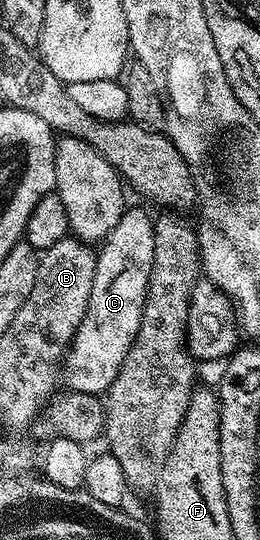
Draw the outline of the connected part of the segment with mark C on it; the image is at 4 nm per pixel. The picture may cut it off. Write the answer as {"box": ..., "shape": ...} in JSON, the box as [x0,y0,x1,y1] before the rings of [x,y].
{"box":[62,207,154,396],"shape":[[[129,207],[122,218],[118,218],[118,226],[114,226],[103,241],[101,248],[104,249],[99,249],[88,313],[82,318],[62,365],[71,391],[100,396],[118,376],[142,322],[154,259],[153,221],[153,217],[148,217],[142,209]]]}

